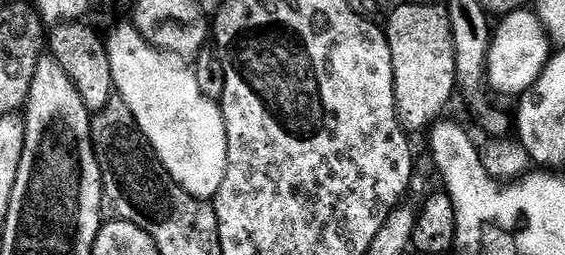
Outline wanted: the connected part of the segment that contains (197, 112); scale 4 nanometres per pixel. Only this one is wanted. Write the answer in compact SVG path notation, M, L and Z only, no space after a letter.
M132 24L118 26L105 39L117 97L150 143L155 158L186 194L213 199L226 179L228 142L222 108L202 91L198 78L176 54L156 49Z

